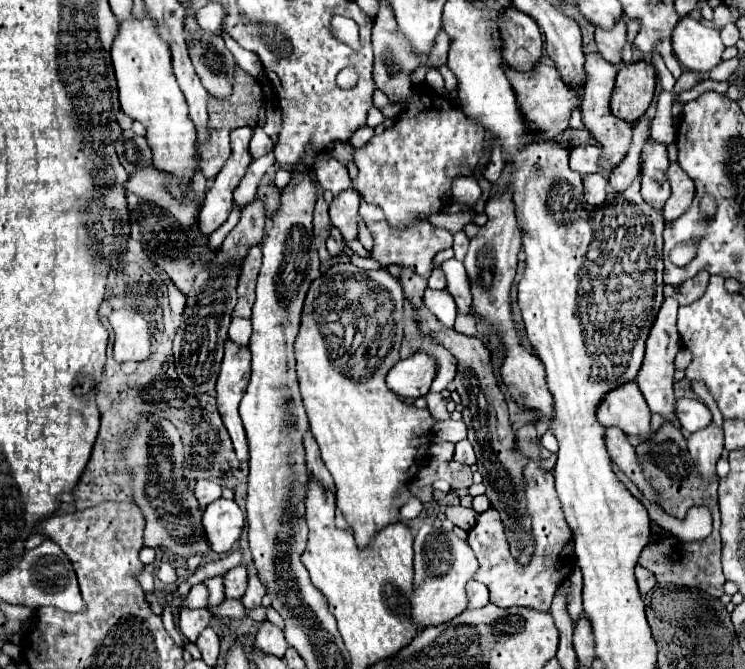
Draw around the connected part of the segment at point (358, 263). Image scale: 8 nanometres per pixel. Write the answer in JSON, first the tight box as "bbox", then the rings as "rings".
{"bbox":[350,253,381,271],"rings":[[[353,253],[353,255],[350,257],[350,263],[359,269],[364,269],[364,271],[381,268],[380,264],[374,261],[372,258],[362,258],[356,253]]]}

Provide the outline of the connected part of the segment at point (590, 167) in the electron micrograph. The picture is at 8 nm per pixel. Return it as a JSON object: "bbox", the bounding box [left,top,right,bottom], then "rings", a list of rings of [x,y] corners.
{"bbox":[570,145,602,175],"rings":[[[578,145],[570,151],[570,169],[580,175],[598,173],[602,169],[602,149],[598,145]]]}

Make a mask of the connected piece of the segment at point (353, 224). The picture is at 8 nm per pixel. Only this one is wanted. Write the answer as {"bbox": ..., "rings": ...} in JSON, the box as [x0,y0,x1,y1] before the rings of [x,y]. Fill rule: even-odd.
{"bbox":[330,191,360,241],"rings":[[[342,191],[330,203],[330,219],[332,225],[342,233],[346,241],[358,239],[358,203],[360,195],[356,191]]]}

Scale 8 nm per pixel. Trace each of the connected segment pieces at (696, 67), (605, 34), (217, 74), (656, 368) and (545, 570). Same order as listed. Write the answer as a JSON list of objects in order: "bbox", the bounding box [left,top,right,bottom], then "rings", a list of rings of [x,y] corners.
[{"bbox":[672,17,724,73],"rings":[[[682,17],[672,33],[672,49],[676,59],[690,71],[710,73],[724,53],[720,31],[692,17]]]},{"bbox":[596,23,626,67],"rings":[[[616,23],[612,31],[596,29],[596,43],[598,51],[606,61],[610,61],[616,67],[622,67],[622,51],[626,47],[626,23]]]},{"bbox":[190,33,234,99],"rings":[[[216,33],[200,35],[190,57],[204,89],[216,99],[228,99],[232,95],[234,57],[226,49],[224,39]]]},{"bbox":[638,299,682,429],"rings":[[[664,299],[660,313],[656,317],[656,323],[648,335],[648,347],[646,347],[646,357],[638,375],[638,387],[644,393],[644,399],[650,407],[652,413],[660,413],[666,421],[670,421],[674,427],[682,429],[678,419],[676,419],[676,399],[674,399],[674,391],[672,391],[672,377],[674,377],[674,357],[680,351],[680,335],[676,331],[676,311],[678,311],[678,301],[676,299]]]},{"bbox":[468,459,574,611],"rings":[[[528,459],[524,467],[524,493],[526,493],[526,513],[532,519],[532,537],[534,537],[534,553],[528,565],[518,563],[508,549],[506,529],[496,509],[488,509],[478,515],[476,525],[468,531],[468,545],[478,557],[480,569],[474,579],[484,583],[490,589],[490,603],[498,607],[532,607],[540,611],[548,611],[550,603],[556,595],[556,589],[562,581],[566,581],[574,569],[574,547],[568,537],[568,525],[564,523],[564,515],[560,511],[560,501],[554,489],[554,473],[550,469],[542,469],[540,459]]]}]

